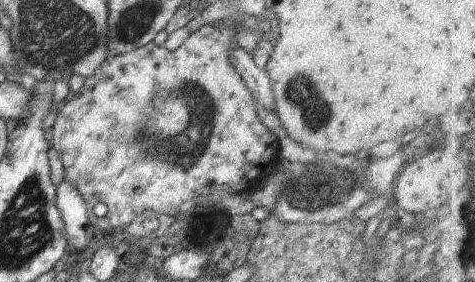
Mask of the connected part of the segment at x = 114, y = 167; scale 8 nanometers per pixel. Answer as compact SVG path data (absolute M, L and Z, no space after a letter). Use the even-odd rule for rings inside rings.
M231 16L223 21L203 26L195 32L191 32L183 45L176 51L169 52L167 49L149 43L137 50L122 54L121 56L109 55L96 70L96 74L85 78L85 84L81 87L79 95L75 95L71 101L67 99L65 105L59 109L59 114L48 132L51 137L51 146L57 151L59 159L65 170L64 179L74 185L74 189L84 199L89 221L98 229L100 234L109 231L117 232L128 226L135 218L144 217L146 212L157 212L174 216L185 201L196 199L197 196L208 196L209 194L245 193L255 191L262 181L273 176L276 165L281 159L278 139L273 135L257 117L256 101L251 91L245 86L243 79L232 67L228 52L238 46L236 40L228 35L234 34L234 27L239 26L245 16ZM96 203L105 203L108 214L104 218L98 218L92 209Z

